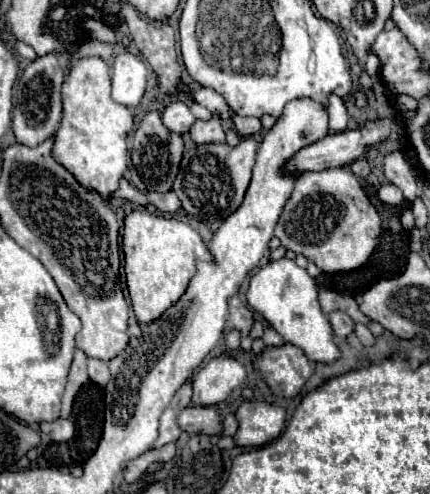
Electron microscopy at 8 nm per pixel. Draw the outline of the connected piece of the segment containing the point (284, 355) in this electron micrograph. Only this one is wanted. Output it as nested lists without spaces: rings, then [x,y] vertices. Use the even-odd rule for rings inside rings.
[[[291,343],[265,347],[259,355],[255,355],[253,367],[277,397],[295,397],[315,371],[315,363]]]

